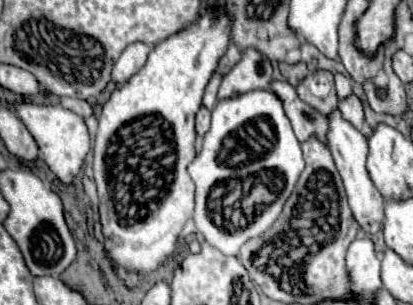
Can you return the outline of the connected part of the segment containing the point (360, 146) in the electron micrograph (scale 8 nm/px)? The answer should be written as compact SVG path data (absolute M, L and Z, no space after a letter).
M333 109L329 115L329 131L327 131L327 147L333 155L333 161L339 169L339 175L345 183L345 191L349 197L351 211L355 215L355 221L361 225L365 233L377 233L383 223L383 207L385 207L385 197L375 189L373 181L369 179L369 173L365 169L365 159L367 159L367 137L357 131L347 119L343 119L339 109Z

